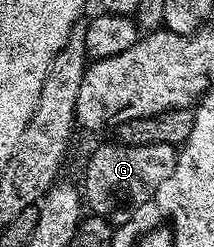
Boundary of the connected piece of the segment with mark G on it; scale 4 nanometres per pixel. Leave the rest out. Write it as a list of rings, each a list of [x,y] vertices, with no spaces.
[[[102,144],[91,154],[86,164],[85,207],[93,215],[105,216],[111,222],[125,221],[126,212],[134,212],[153,201],[156,190],[164,186],[166,179],[172,178],[177,161],[178,152],[172,144]]]

